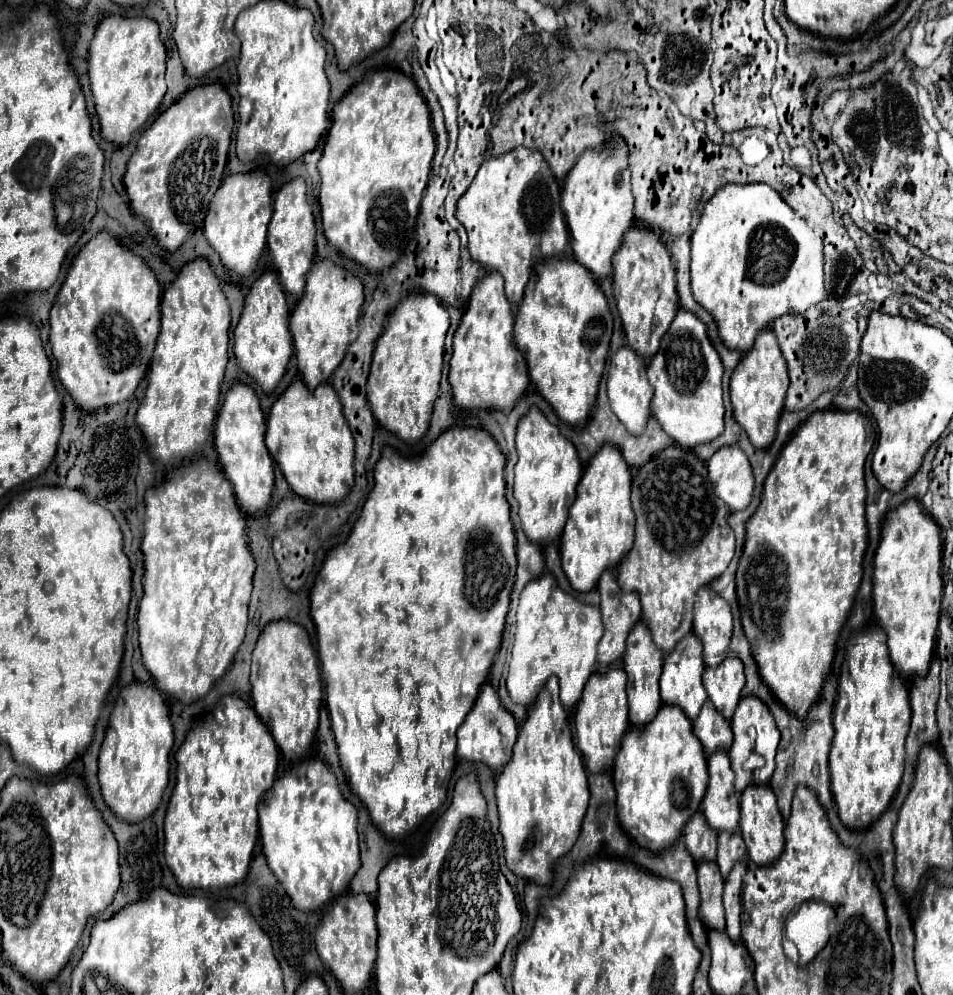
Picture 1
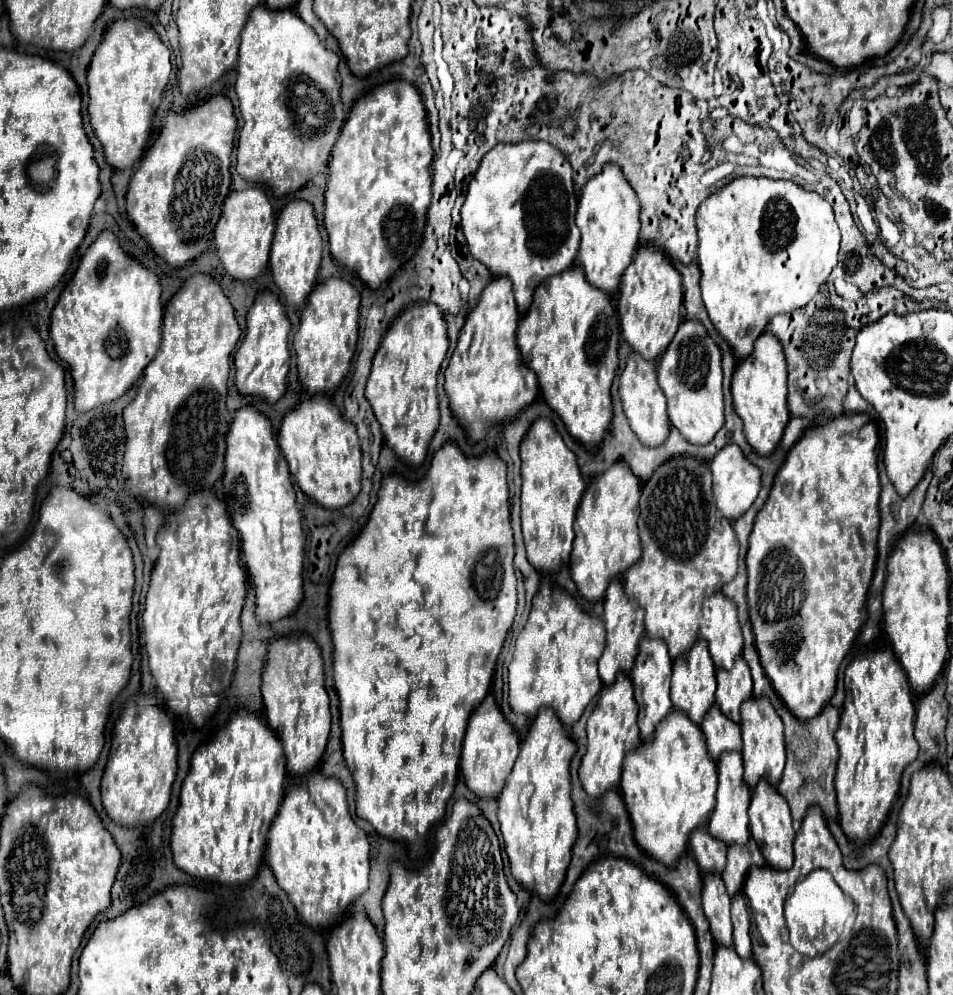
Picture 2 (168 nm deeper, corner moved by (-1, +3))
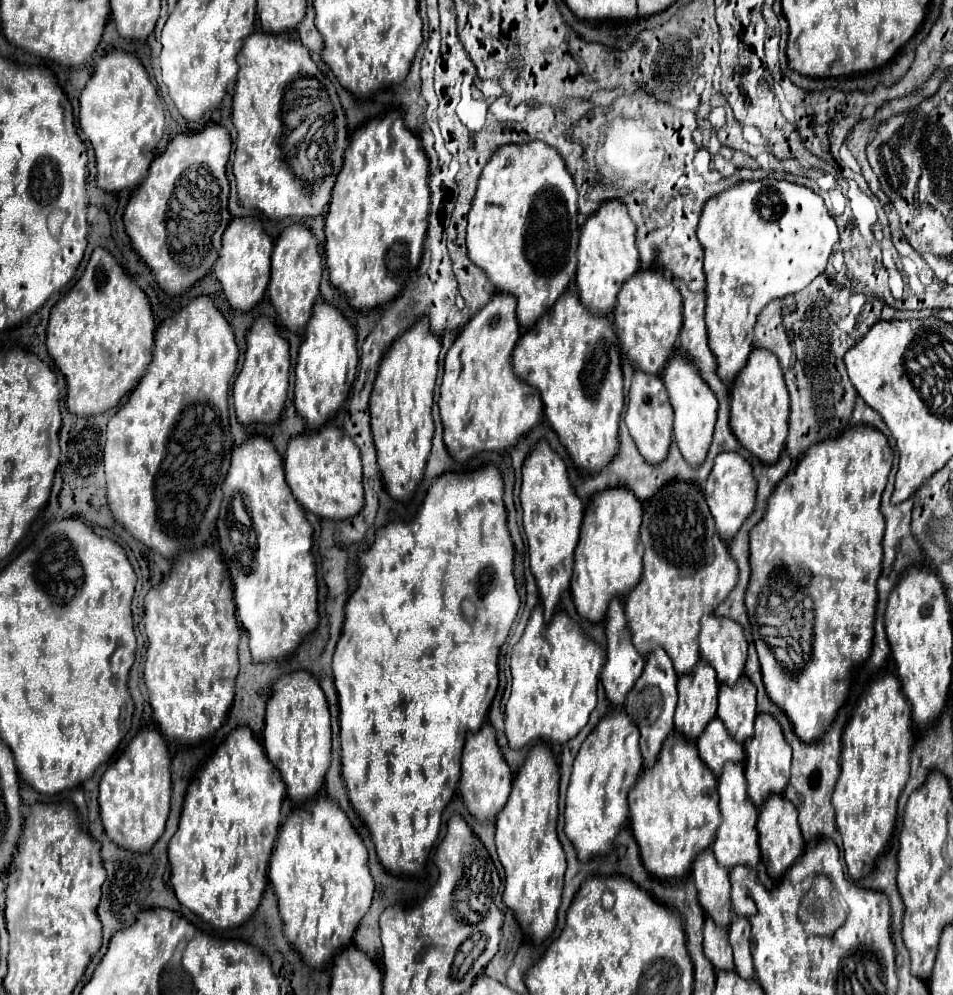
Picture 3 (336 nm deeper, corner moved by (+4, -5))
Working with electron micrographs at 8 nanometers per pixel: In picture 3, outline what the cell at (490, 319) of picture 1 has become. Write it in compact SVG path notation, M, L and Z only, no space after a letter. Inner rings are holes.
M497 292L493 300L467 322L445 356L439 412L445 446L457 462L465 462L479 452L511 450L543 418L541 394L513 372L511 356L521 336L515 308L517 298L513 294Z

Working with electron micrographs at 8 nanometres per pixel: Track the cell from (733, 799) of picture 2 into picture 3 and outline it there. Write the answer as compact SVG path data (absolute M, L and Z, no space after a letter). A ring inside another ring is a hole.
M725 764L725 772L719 778L719 806L723 814L723 822L717 830L717 838L713 842L713 852L717 862L731 870L739 864L755 866L759 862L759 838L757 838L757 816L759 810L753 806L753 802L747 802L747 782L745 782L745 764Z

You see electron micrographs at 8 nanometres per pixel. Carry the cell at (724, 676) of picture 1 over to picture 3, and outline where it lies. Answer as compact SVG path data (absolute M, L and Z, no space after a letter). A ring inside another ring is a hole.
M741 676L741 680L735 686L723 684L719 692L717 716L729 728L729 734L743 746L745 740L753 734L753 724L757 716L755 694L757 688L747 676Z

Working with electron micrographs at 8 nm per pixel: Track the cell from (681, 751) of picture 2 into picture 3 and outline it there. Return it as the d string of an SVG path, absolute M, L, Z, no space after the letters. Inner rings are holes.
M673 732L661 750L659 762L643 770L641 780L629 792L631 828L639 844L643 864L649 874L669 880L683 878L691 872L695 856L711 848L721 824L717 778L699 758L697 744Z

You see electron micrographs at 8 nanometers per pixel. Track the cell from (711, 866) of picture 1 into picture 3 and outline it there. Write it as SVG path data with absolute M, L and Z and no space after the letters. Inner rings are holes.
M705 920L705 938L703 938L703 948L705 956L713 962L717 970L733 970L733 952L729 948L729 934L727 930L715 926L713 920Z

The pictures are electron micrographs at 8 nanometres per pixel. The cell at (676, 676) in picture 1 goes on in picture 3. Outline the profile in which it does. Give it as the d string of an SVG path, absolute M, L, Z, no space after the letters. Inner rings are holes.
M699 662L689 674L679 676L679 704L675 730L689 740L697 740L705 724L717 714L719 682L709 664Z

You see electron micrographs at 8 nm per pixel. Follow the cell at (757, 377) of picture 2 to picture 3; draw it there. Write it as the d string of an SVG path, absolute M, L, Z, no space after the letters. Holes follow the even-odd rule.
M755 348L731 388L731 430L755 458L765 464L773 464L785 448L787 418L789 392L783 380L781 364L769 350Z

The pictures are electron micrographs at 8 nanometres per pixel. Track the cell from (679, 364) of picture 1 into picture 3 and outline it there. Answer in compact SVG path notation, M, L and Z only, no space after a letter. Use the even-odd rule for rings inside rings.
M677 354L669 360L669 364L663 372L663 382L667 386L669 400L675 410L675 426L673 426L675 442L677 442L685 462L689 462L689 466L697 468L699 464L705 462L709 446L711 446L713 428L715 428L715 420L717 420L717 398L713 396L713 392L705 384L705 380L701 380L697 376L697 372L693 372L693 368L689 368L689 364L685 364L685 360L681 360L681 356L677 356Z

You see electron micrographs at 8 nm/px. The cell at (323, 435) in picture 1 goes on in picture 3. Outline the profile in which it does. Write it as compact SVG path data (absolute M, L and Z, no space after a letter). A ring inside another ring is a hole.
M333 424L321 428L321 432L305 432L289 442L285 456L287 484L295 500L309 512L327 520L345 520L363 508L363 476L361 456L357 444Z

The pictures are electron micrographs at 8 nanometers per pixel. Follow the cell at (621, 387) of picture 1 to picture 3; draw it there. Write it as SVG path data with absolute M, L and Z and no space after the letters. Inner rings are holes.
M641 370L635 372L633 382L631 382L631 390L629 390L629 404L627 404L625 422L629 426L629 432L635 440L641 456L649 464L661 464L667 458L669 446L671 446L673 408L669 404L667 388L665 388L665 384L659 376L653 376L653 374L647 374L647 372L641 372Z

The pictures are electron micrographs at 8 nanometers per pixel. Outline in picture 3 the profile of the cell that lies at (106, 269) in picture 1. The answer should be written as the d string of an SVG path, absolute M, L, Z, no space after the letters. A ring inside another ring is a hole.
M95 248L93 250L93 256L81 276L81 280L51 308L51 318L49 318L49 328L47 328L47 350L55 362L55 366L61 370L61 374L67 378L67 406L69 406L69 412L71 414L77 414L77 416L91 416L91 414L101 414L113 406L117 406L125 396L131 394L131 390L139 384L141 376L145 374L149 362L151 362L151 352L153 352L153 336L155 336L155 322L151 318L151 306L149 306L149 300L147 296L143 294L143 290L117 266L115 258L109 254L109 250L105 248Z

